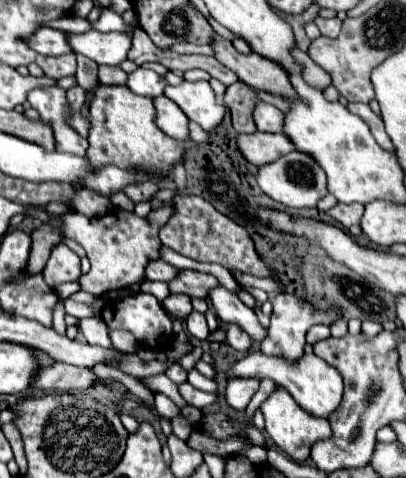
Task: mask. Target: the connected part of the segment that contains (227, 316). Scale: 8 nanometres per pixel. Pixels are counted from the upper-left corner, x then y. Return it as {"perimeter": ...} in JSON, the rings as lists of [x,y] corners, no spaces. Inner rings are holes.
{"perimeter":[[[219,284],[219,286],[209,290],[209,300],[211,300],[211,306],[217,312],[217,318],[221,322],[239,324],[255,340],[265,338],[267,332],[261,328],[261,324],[257,320],[257,314],[251,308],[247,308],[235,292],[231,292],[223,284]]]}

